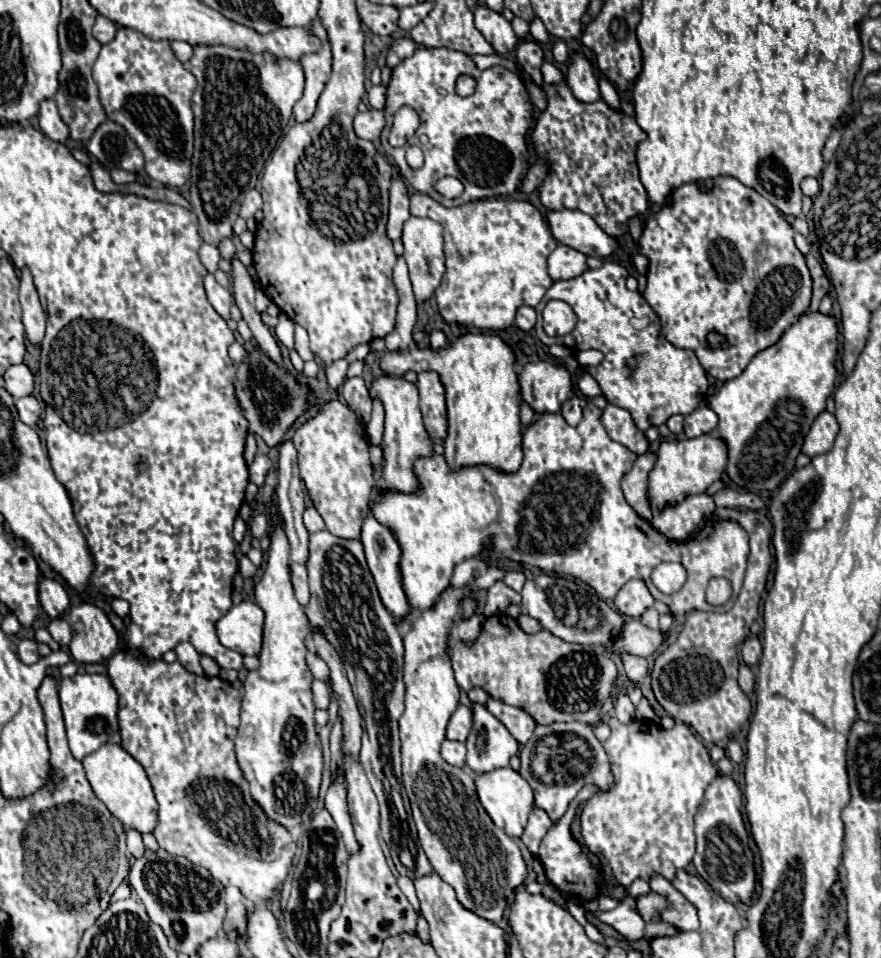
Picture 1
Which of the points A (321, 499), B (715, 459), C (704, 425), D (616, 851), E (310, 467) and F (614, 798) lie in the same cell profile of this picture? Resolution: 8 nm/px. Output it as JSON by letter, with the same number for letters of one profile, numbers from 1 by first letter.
{"A":1,"B":2,"C":3,"D":4,"E":1,"F":4}

